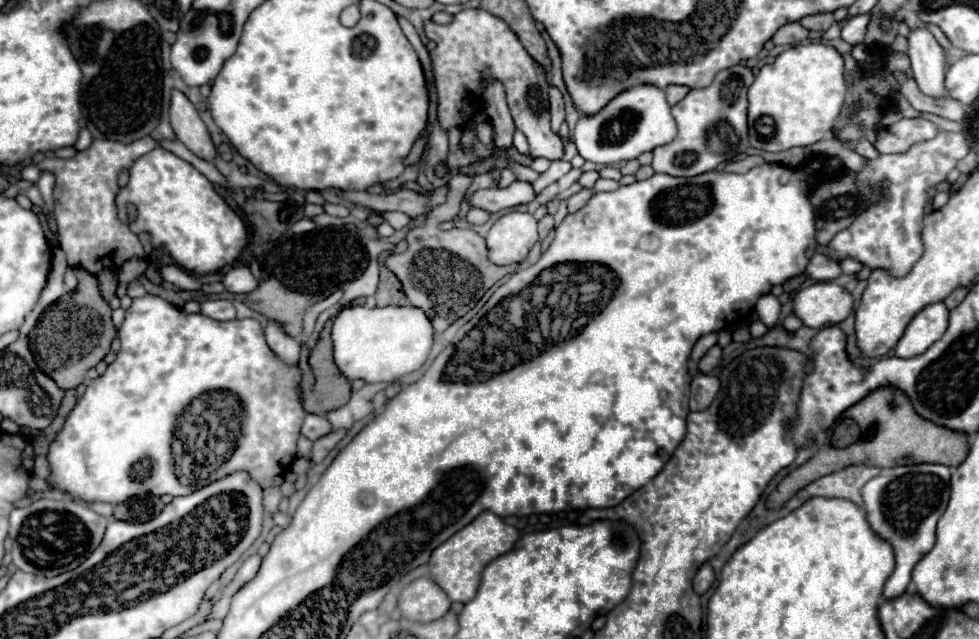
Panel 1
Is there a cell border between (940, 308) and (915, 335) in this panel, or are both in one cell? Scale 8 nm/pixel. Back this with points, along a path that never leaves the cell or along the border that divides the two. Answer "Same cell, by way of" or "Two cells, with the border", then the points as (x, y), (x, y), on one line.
Same cell, by way of (938, 326), (917, 335)

